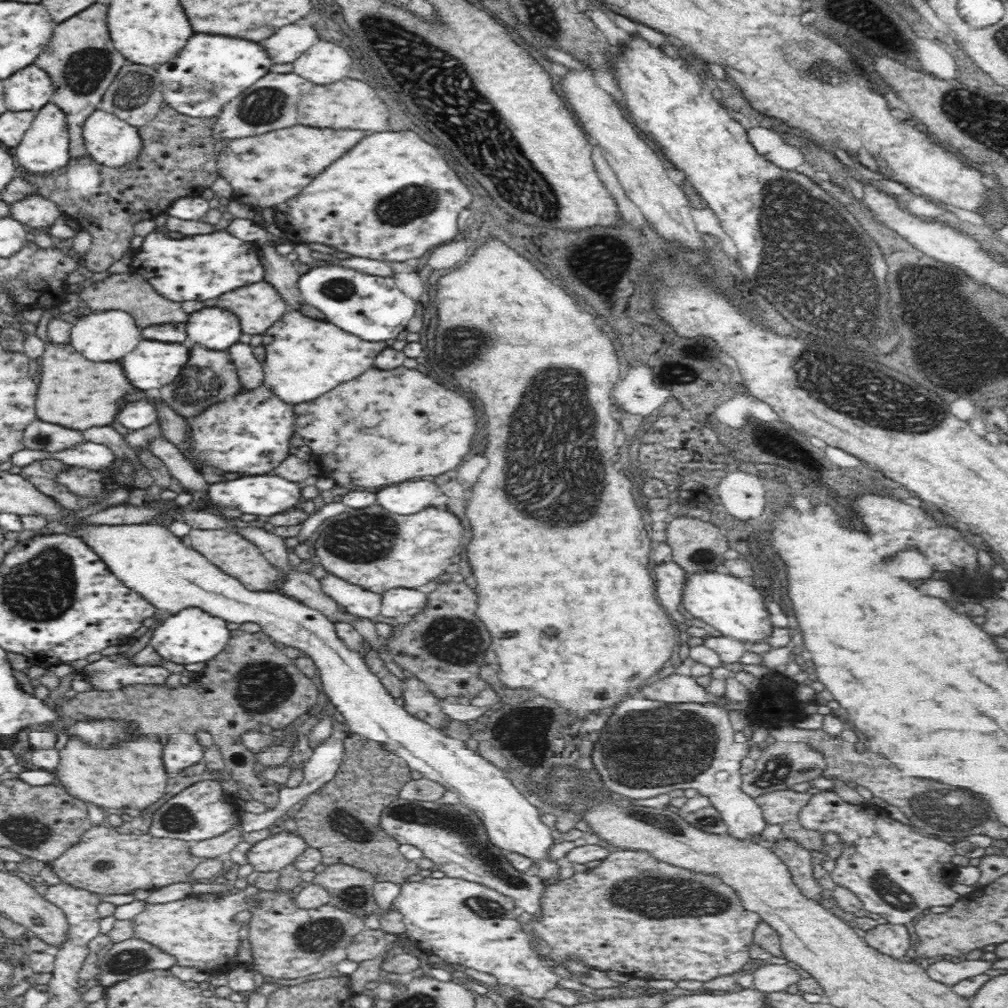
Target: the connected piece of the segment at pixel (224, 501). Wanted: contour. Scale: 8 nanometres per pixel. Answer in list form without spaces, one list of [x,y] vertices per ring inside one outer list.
[[[244,476],[228,478],[226,481],[208,483],[207,498],[212,504],[236,508],[244,514],[255,516],[274,516],[284,513],[300,500],[300,485],[296,481],[289,481],[280,476]]]

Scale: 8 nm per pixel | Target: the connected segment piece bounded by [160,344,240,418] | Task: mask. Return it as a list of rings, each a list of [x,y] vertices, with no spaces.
[[[194,344],[192,360],[188,360],[188,368],[184,368],[184,372],[172,384],[160,388],[160,396],[162,396],[161,400],[166,401],[166,404],[179,416],[188,418],[188,416],[200,416],[205,409],[224,402],[226,397],[235,396],[237,391],[240,391],[240,379],[230,354],[210,352],[208,348]]]

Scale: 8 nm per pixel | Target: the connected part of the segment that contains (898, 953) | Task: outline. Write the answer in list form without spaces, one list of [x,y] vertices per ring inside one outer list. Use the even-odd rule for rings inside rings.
[[[877,925],[866,931],[864,939],[871,948],[895,959],[904,957],[910,948],[910,934],[904,925]]]

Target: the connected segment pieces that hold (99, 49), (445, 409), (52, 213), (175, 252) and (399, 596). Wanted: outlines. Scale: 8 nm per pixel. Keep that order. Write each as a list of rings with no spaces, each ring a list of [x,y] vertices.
[[[94,4],[86,8],[84,12],[58,24],[54,28],[54,36],[48,48],[34,62],[38,68],[44,68],[52,79],[54,94],[50,102],[58,105],[66,116],[70,137],[69,151],[72,159],[84,156],[83,126],[85,120],[97,109],[109,84],[112,84],[119,70],[126,64],[126,60],[114,48],[108,36],[106,10],[108,6]]]
[[[370,368],[368,372],[364,372],[364,376],[358,376],[356,380],[350,380],[346,384],[336,386],[332,392],[326,392],[323,396],[315,398],[309,402],[296,404],[295,408],[295,431],[302,437],[304,444],[310,446],[314,455],[320,458],[320,464],[324,466],[323,475],[334,480],[334,488],[349,488],[354,490],[354,486],[362,486],[362,488],[380,488],[380,486],[390,486],[390,484],[400,484],[404,480],[412,480],[412,478],[422,478],[422,476],[440,476],[448,470],[454,470],[464,456],[470,452],[470,444],[474,438],[474,422],[472,422],[472,406],[466,398],[446,390],[444,386],[436,384],[432,378],[424,376],[422,372],[416,370],[406,370],[406,368],[396,368],[396,370],[378,370],[378,368]]]
[[[41,195],[28,196],[11,204],[11,217],[35,232],[46,232],[46,229],[60,221],[61,214],[63,212],[54,201]]]
[[[166,228],[144,237],[142,246],[132,254],[130,271],[141,274],[158,294],[168,300],[210,300],[224,292],[264,281],[260,245],[240,240],[226,229],[180,239],[168,237],[162,230]]]
[[[391,588],[381,594],[381,615],[409,619],[427,606],[427,594],[416,588]]]

